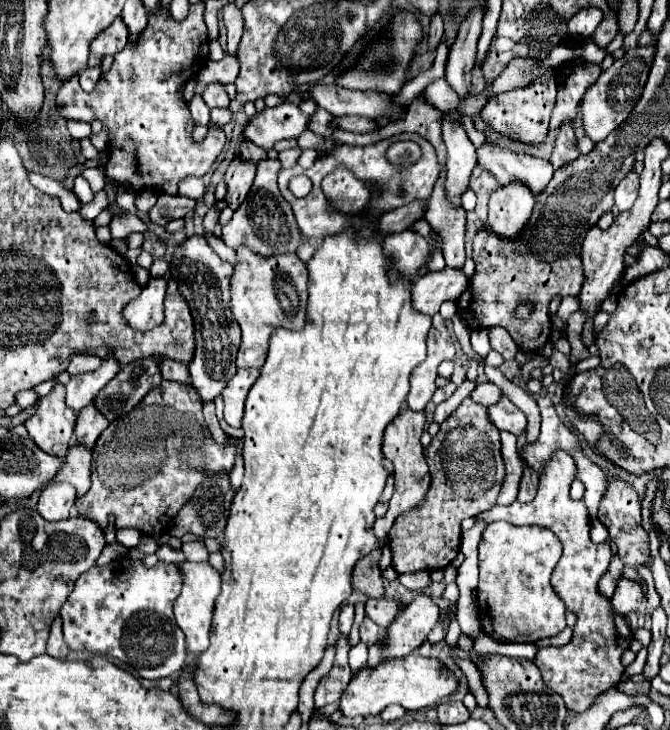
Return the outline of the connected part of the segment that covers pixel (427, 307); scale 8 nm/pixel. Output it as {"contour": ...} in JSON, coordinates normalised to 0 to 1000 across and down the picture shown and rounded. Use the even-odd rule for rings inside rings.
{"contour":[[[663,366],[651,374],[630,377],[615,393],[615,415],[627,429],[651,432],[657,418],[669,410],[684,410],[696,396],[696,377],[690,368]]]}

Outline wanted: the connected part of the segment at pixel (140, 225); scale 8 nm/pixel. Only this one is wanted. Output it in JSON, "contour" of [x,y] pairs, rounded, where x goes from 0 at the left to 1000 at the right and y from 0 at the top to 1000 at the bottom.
{"contour":[[[170,295],[164,305],[164,322],[173,327],[194,319],[218,319],[218,316],[221,316],[221,305],[203,295],[185,295],[185,297]]]}

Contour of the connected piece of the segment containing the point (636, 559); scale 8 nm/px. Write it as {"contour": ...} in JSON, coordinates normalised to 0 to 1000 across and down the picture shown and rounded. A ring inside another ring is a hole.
{"contour":[[[907,656],[907,673],[904,681],[899,684],[899,692],[893,697],[893,711],[896,716],[907,725],[910,741],[922,749],[922,760],[931,774],[937,777],[970,777],[973,763],[970,763],[970,741],[967,730],[958,725],[958,705],[955,705],[955,686],[946,670],[940,670],[934,662]]]}

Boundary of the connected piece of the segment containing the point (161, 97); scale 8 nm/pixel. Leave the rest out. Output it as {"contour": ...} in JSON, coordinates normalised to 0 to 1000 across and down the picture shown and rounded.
{"contour":[[[304,1],[284,7],[278,26],[263,29],[254,21],[251,10],[236,10],[221,21],[218,40],[206,48],[200,59],[191,59],[179,73],[170,75],[170,89],[161,100],[152,103],[152,108],[143,114],[137,127],[125,127],[119,122],[116,108],[99,111],[84,133],[87,155],[96,163],[113,163],[137,168],[140,163],[155,171],[161,179],[161,223],[158,223],[158,242],[164,251],[176,256],[191,256],[206,262],[227,259],[242,262],[248,267],[266,267],[266,253],[278,242],[304,242],[316,223],[325,218],[325,212],[334,204],[337,188],[334,179],[325,174],[313,174],[310,188],[301,193],[287,190],[290,166],[284,160],[281,141],[275,138],[272,119],[281,108],[293,105],[296,97],[310,84],[310,40],[304,34]]]}

